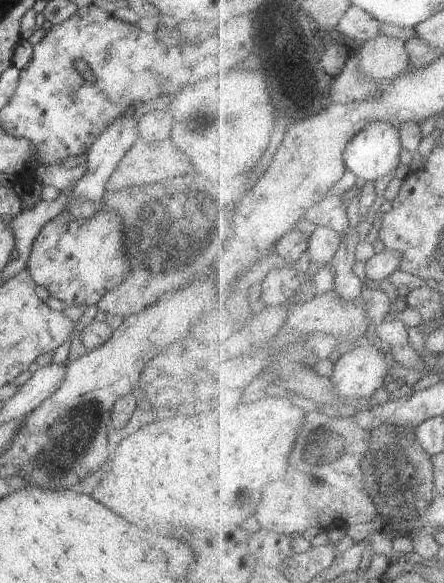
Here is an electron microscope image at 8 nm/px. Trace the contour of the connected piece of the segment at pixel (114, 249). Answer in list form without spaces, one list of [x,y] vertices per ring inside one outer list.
[[[98,206],[91,218],[75,218],[64,210],[51,219],[36,236],[27,270],[37,285],[48,290],[49,295],[65,306],[97,305],[108,292],[120,285],[130,271],[124,241],[123,219],[111,208]]]

